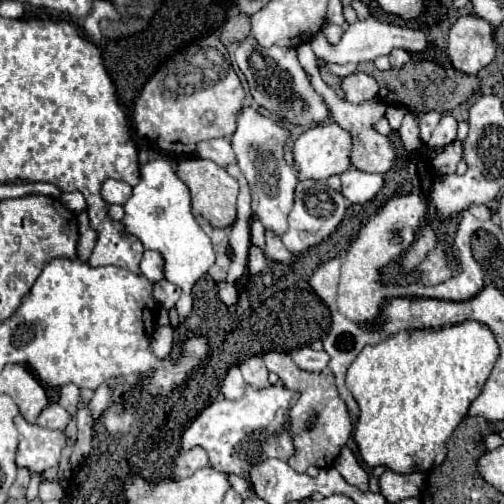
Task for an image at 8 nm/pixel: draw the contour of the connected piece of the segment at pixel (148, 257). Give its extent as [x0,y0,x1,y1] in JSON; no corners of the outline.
[140,250,164,282]

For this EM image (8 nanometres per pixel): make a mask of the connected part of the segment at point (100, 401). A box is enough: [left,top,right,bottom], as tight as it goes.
[88,386,112,420]

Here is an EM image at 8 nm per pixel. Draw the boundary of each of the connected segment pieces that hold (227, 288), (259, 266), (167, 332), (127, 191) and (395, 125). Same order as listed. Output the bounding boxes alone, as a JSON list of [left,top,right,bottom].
[[218,282,238,306],[248,248,268,275],[152,326,174,358],[100,178,132,206],[386,106,406,132]]

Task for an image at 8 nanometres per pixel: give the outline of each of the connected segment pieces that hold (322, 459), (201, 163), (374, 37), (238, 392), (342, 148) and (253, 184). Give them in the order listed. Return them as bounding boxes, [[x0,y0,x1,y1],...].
[[264,352,352,472],[176,158,238,228],[310,18,428,64],[222,366,246,400],[294,122,352,180],[232,108,298,236]]

